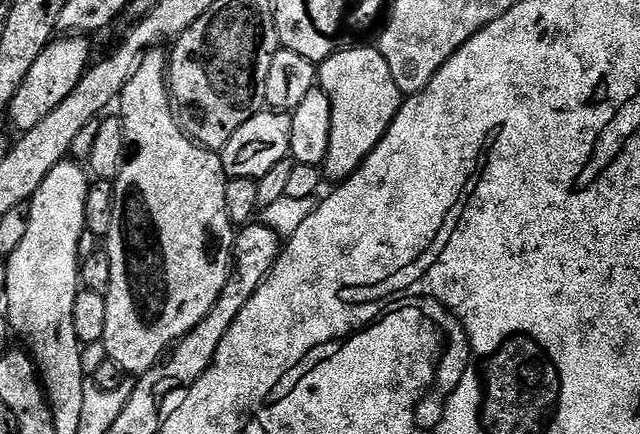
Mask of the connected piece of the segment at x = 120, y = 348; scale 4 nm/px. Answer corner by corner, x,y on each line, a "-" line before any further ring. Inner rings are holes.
153,49
142,61
138,73
126,81
126,89
122,89
118,100
118,117
124,123
124,136
128,142
127,155
122,165
122,173
114,180
116,188
116,200
114,201
114,225
106,237
106,250
110,257
110,285
106,292
108,308
106,309
106,333
103,337
103,345
110,359
118,365
122,365
125,373
132,377
139,377
150,368
156,366
167,356
169,350
176,346
185,335
191,333
196,328
198,321
202,321
214,309
218,297
228,280
228,272
232,269
232,247
236,244
237,228
232,222
230,213
226,209
226,185
228,184
228,174
224,171
224,166
219,154
200,146
187,130
180,128
180,123
176,120
176,115
172,112
174,100
170,94
168,86
168,61
169,56
163,50

